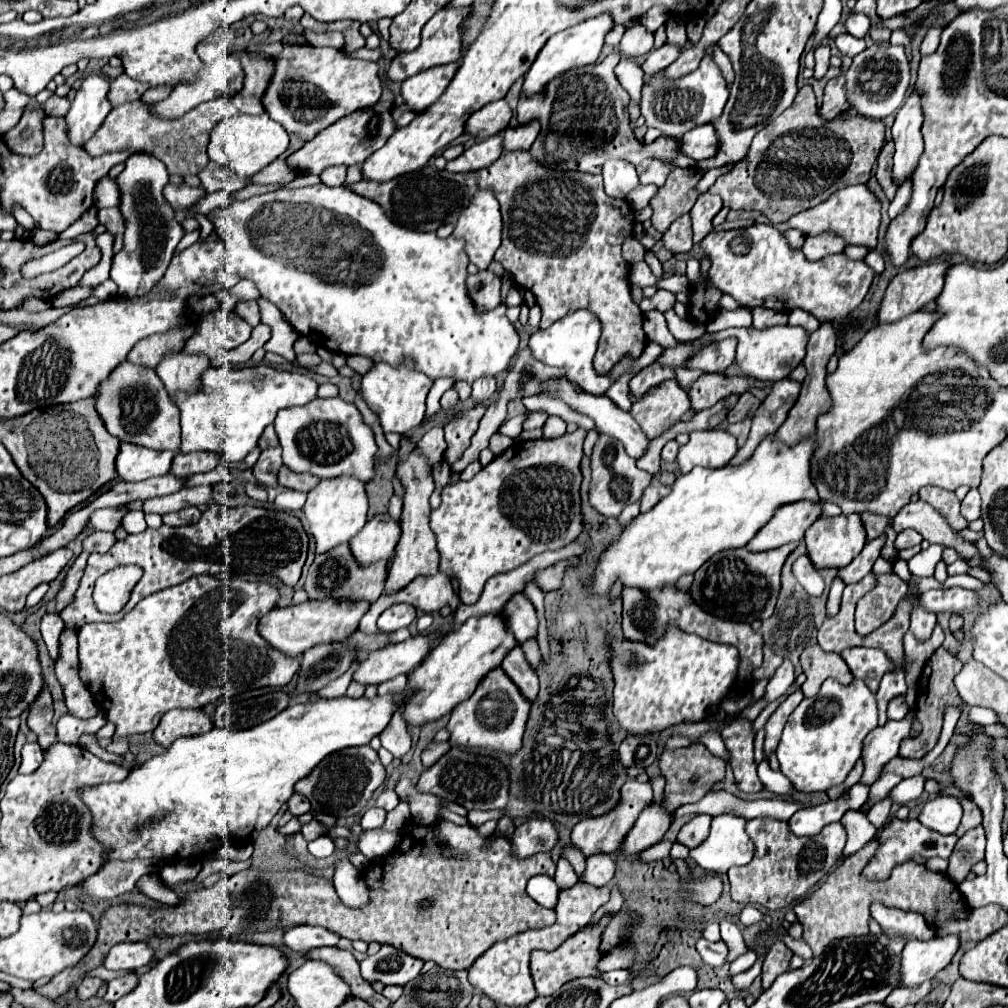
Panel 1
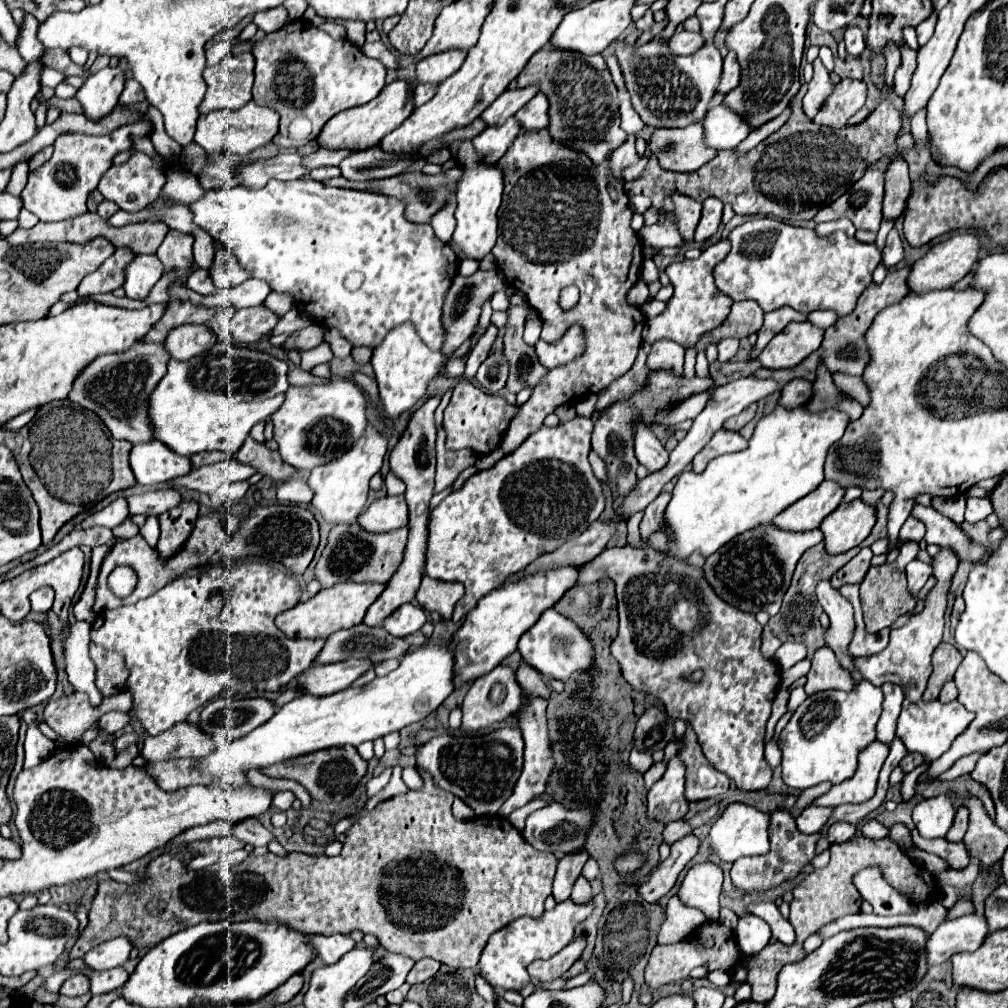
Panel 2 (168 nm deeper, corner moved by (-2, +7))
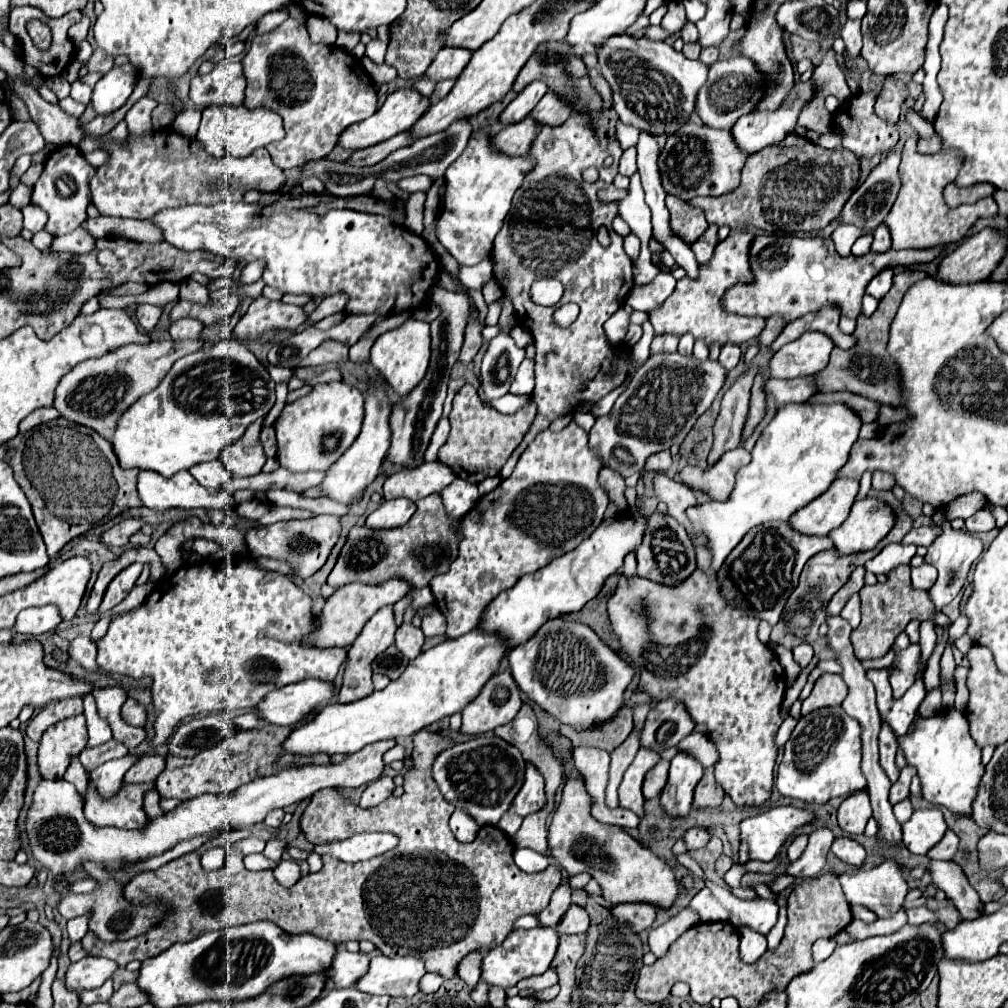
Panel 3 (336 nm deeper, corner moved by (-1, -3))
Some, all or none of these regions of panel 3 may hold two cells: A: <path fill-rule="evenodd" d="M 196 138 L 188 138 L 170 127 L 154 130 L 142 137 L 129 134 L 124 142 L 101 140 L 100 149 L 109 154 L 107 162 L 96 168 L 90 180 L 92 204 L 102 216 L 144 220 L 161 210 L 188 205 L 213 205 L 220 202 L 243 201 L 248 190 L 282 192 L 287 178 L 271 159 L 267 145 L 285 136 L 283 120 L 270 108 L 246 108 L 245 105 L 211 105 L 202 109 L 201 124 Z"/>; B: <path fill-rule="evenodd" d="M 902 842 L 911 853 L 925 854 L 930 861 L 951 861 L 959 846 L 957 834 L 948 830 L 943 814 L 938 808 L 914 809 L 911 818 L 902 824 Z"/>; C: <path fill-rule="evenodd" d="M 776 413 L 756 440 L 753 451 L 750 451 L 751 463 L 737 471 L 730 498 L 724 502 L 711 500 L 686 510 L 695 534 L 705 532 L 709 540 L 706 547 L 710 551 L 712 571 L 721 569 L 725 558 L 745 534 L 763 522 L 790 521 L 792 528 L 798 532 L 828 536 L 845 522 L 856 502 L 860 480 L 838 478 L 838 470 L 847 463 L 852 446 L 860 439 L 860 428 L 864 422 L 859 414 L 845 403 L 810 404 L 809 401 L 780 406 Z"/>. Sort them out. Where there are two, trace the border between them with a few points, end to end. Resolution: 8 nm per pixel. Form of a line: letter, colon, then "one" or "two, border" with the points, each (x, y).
A: two, border (195, 139), (209, 153), (221, 158), (224, 156), (242, 158), (258, 147), (265, 147)
B: two, border (947, 829), (937, 842), (926, 854)
C: two, border (837, 477), (824, 491), (800, 507), (789, 520)

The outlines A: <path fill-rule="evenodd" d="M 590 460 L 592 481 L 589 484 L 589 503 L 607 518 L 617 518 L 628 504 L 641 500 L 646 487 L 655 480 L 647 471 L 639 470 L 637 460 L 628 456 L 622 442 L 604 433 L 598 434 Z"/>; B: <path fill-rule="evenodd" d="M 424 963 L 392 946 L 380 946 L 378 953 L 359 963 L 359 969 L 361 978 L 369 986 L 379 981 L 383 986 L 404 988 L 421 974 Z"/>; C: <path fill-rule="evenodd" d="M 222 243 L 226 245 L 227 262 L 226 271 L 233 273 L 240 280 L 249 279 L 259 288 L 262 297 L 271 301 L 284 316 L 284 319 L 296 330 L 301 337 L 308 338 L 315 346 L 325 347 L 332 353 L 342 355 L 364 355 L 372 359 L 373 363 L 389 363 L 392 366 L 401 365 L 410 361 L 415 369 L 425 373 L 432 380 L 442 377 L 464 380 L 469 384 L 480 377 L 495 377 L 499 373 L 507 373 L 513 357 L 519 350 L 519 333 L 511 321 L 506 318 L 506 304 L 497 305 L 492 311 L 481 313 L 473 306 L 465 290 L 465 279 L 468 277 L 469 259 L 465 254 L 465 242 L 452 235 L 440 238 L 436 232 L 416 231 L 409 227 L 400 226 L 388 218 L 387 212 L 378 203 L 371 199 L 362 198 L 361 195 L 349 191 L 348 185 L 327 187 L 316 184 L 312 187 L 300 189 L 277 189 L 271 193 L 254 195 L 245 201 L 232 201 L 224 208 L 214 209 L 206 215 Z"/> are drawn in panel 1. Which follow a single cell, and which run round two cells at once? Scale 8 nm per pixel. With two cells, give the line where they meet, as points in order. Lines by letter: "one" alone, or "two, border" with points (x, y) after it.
A: one
B: one
C: one

